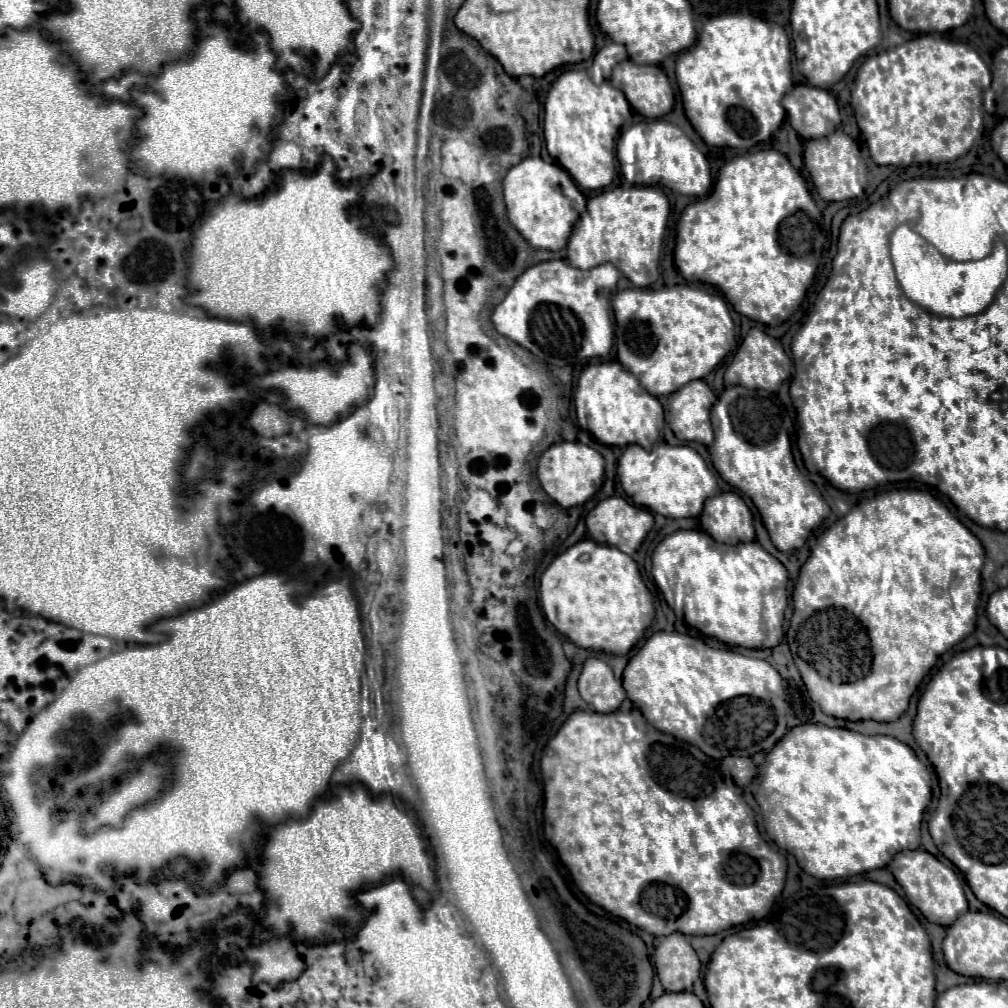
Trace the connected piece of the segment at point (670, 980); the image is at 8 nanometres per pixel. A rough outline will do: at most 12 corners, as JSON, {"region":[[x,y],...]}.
{"region":[[680,932],[652,958],[666,992],[692,990],[700,958]]}

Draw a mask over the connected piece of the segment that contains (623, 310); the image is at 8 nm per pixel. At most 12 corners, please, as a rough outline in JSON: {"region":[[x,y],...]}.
{"region":[[698,284],[616,294],[618,360],[652,396],[737,347]]}

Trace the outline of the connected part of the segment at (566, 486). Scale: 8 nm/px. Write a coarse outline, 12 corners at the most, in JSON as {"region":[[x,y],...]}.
{"region":[[582,442],[552,444],[538,480],[562,508],[588,502],[604,458]]}

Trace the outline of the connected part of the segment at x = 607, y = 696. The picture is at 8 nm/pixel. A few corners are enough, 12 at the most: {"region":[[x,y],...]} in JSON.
{"region":[[600,658],[584,662],[578,690],[596,712],[614,712],[622,682]]}

